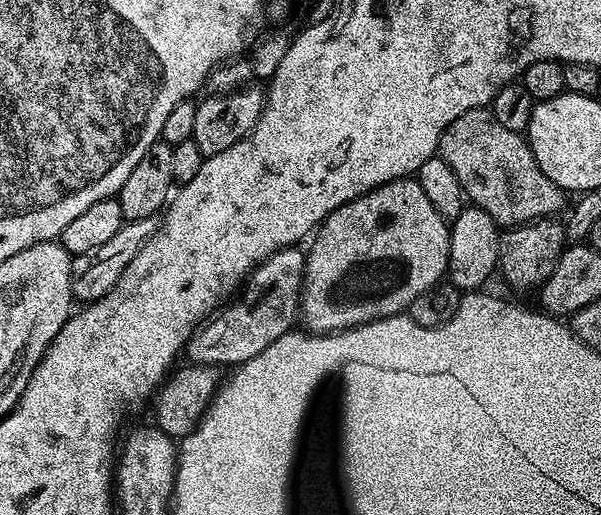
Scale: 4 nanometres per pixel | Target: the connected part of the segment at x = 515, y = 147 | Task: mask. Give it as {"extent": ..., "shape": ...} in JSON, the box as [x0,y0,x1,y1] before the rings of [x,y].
{"extent":[438,109,564,228],"shape":[[[490,109],[470,110],[465,116],[457,116],[453,124],[441,136],[438,153],[443,154],[449,169],[455,173],[459,186],[471,197],[470,201],[480,206],[484,212],[495,221],[496,227],[514,228],[526,226],[538,219],[546,219],[548,216],[555,216],[555,213],[563,206],[564,191],[541,172],[537,160],[531,155],[531,147],[527,145],[526,137],[520,131],[504,128],[497,124],[495,115]]]}

